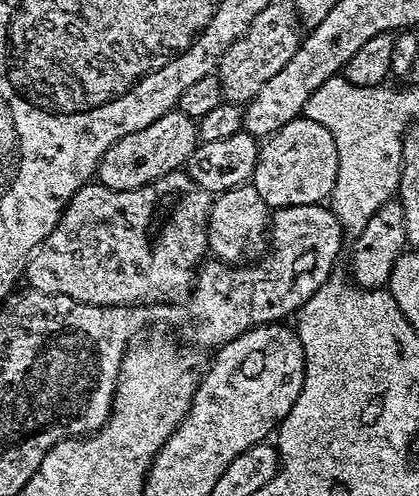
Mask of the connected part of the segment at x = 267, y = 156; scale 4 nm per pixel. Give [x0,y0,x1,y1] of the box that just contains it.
[250,118,338,209]

